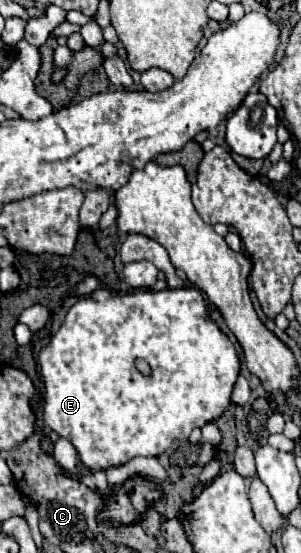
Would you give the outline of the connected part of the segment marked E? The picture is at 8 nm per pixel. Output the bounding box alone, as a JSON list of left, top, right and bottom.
[39,288,239,470]

